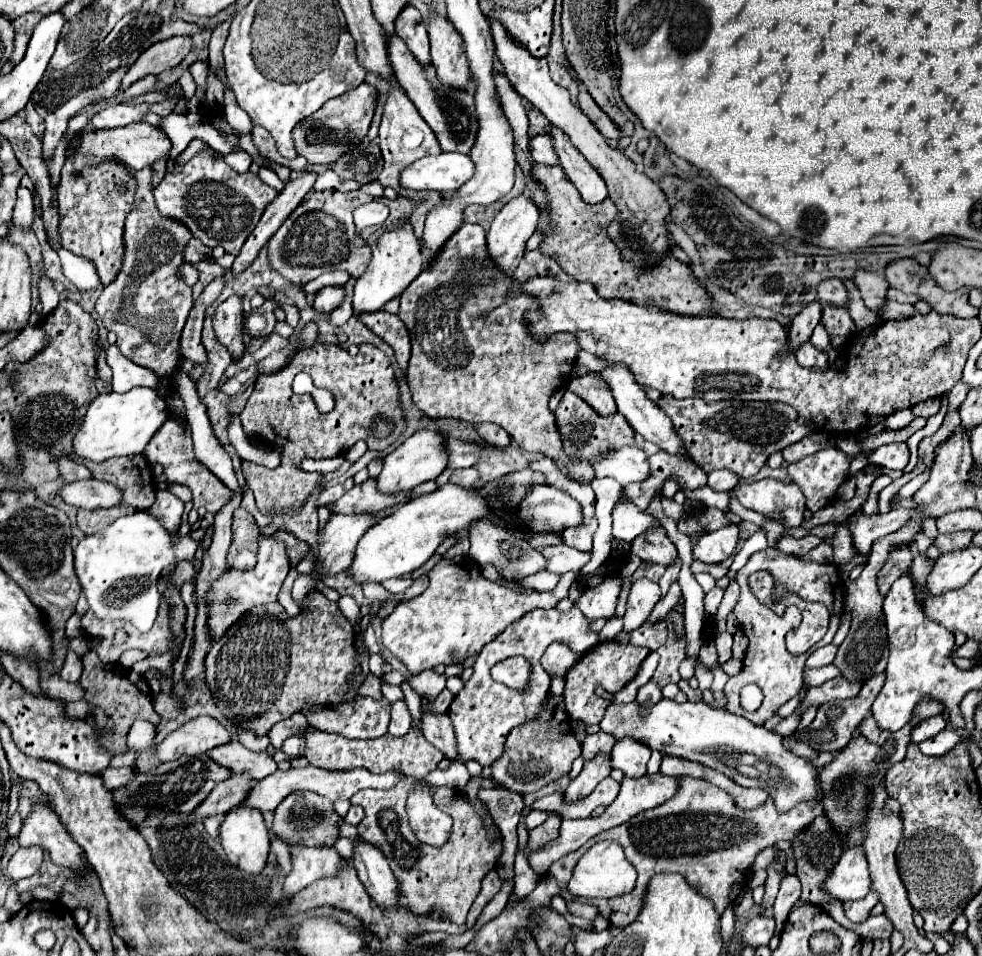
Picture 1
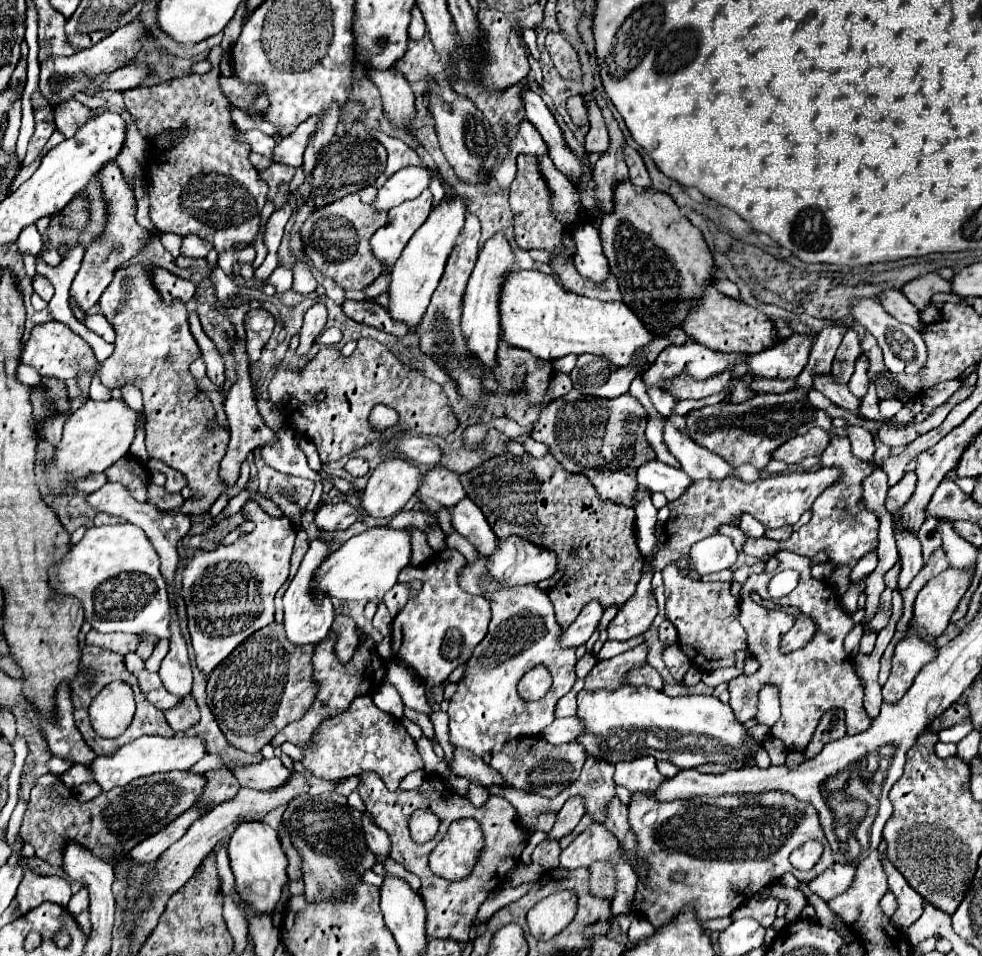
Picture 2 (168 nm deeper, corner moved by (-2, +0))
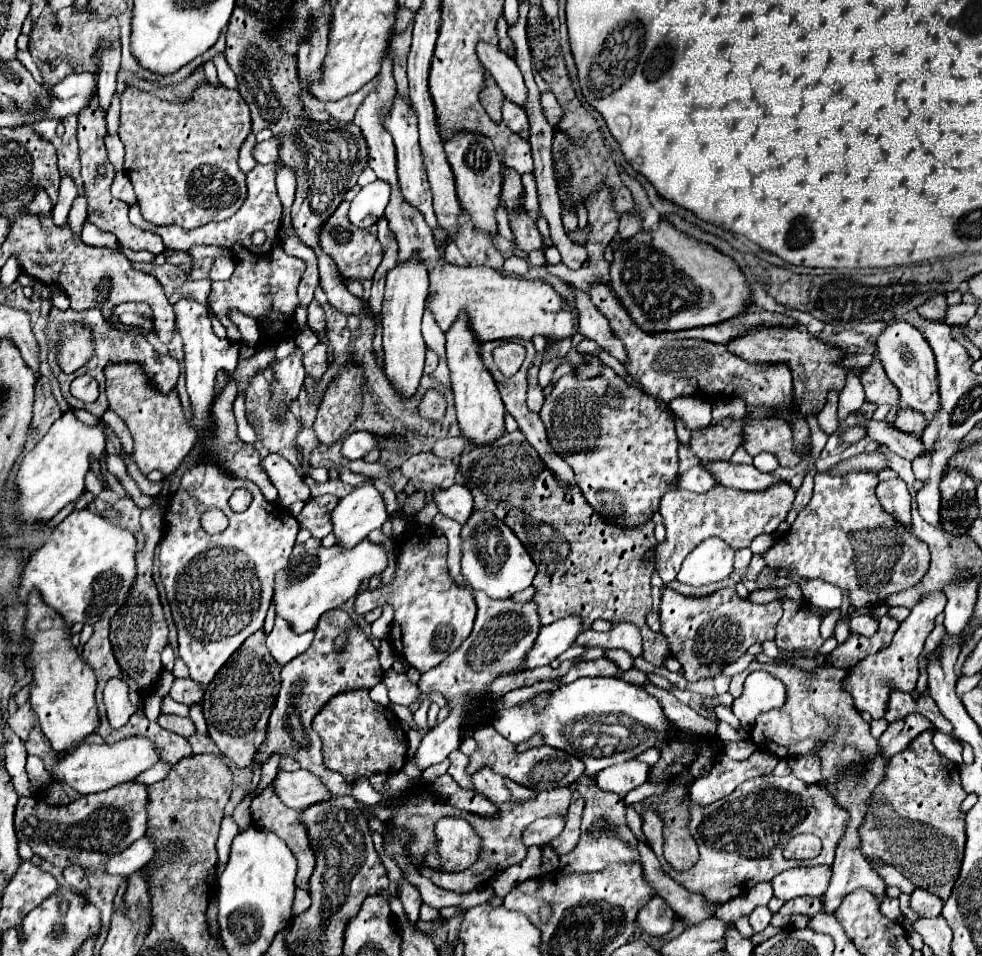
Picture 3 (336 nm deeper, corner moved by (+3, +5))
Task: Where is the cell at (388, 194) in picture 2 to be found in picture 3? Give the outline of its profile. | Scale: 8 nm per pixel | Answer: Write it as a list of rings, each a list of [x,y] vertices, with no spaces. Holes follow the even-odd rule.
[[[376,180],[364,186],[356,198],[350,202],[348,218],[352,224],[366,228],[378,222],[384,216],[384,208],[390,200],[390,184],[384,180]]]

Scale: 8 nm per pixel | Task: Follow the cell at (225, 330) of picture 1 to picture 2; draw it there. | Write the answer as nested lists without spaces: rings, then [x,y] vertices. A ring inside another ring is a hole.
[[[235,339],[233,341],[233,355],[235,355],[235,361],[237,361],[237,383],[231,387],[231,391],[227,393],[227,399],[225,399],[225,413],[227,413],[227,421],[229,421],[229,429],[231,429],[231,443],[229,443],[229,451],[227,455],[223,457],[221,461],[221,479],[233,487],[235,481],[239,479],[239,469],[241,469],[241,463],[245,461],[247,453],[251,453],[255,447],[261,445],[261,441],[273,441],[275,437],[275,431],[271,431],[263,417],[259,415],[257,407],[255,407],[255,399],[253,399],[253,393],[251,393],[251,377],[249,377],[249,361],[247,361],[247,353],[245,353],[245,341],[239,341]]]

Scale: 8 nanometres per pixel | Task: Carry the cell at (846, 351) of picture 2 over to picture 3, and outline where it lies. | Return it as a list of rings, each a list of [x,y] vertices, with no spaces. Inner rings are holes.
[[[830,392],[826,402],[828,402],[828,404],[824,404],[824,408],[818,412],[818,424],[820,424],[820,428],[822,428],[826,434],[834,434],[836,428],[838,428],[838,422],[836,422],[838,396],[836,396],[836,392]]]

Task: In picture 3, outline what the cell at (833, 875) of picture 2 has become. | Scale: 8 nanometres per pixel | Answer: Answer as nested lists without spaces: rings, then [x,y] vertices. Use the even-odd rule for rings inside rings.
[[[830,866],[812,868],[792,868],[774,876],[774,896],[780,900],[792,900],[796,896],[822,896],[832,880]]]

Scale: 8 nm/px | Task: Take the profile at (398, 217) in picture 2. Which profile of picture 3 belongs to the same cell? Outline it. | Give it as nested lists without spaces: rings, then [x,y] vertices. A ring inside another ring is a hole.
[[[400,96],[394,98],[394,104],[392,104],[392,114],[390,118],[386,120],[386,128],[388,132],[392,134],[394,138],[394,146],[396,146],[396,168],[398,168],[398,186],[400,186],[400,192],[404,196],[404,200],[418,208],[424,216],[424,220],[430,224],[432,228],[434,240],[438,244],[447,241],[446,231],[438,224],[436,214],[432,210],[432,192],[430,192],[430,184],[426,180],[426,170],[422,168],[422,160],[420,160],[420,148],[418,148],[418,128],[416,128],[416,116],[414,116],[414,110],[410,108],[410,102],[408,100],[402,100]]]

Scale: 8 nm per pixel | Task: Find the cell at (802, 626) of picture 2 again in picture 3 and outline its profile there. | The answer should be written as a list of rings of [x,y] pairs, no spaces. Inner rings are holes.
[[[670,586],[662,588],[660,622],[662,634],[670,642],[672,656],[682,662],[682,672],[688,680],[714,678],[724,664],[730,664],[746,654],[746,650],[764,640],[774,640],[776,624],[782,618],[778,600],[768,604],[752,604],[738,596],[734,588],[720,588],[708,596],[684,596]]]

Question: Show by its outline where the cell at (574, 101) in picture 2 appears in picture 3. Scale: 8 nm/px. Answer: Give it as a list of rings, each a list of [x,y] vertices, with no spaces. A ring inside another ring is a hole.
[[[552,92],[542,94],[542,108],[544,108],[544,116],[548,118],[548,122],[552,126],[556,126],[564,116],[562,108],[560,108],[560,104],[558,104],[558,100],[556,100],[556,96]]]

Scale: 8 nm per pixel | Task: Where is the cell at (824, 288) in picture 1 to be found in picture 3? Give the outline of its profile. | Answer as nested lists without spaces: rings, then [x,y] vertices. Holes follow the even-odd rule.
[[[892,318],[876,338],[876,354],[882,360],[888,378],[896,384],[902,394],[900,408],[914,408],[926,414],[926,418],[930,420],[930,416],[934,416],[934,412],[938,410],[938,384],[936,360],[924,336],[912,324],[906,324],[906,320]]]

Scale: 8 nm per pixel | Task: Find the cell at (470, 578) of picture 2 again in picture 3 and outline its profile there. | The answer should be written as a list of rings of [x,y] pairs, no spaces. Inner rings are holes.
[[[438,514],[432,520],[432,526],[436,526],[438,530],[444,532],[444,536],[450,542],[448,548],[448,570],[450,570],[450,578],[454,580],[454,584],[468,588],[474,594],[476,606],[478,606],[478,614],[476,614],[476,622],[474,622],[474,630],[472,634],[466,638],[466,642],[454,652],[450,654],[442,664],[438,664],[438,668],[422,674],[418,688],[420,692],[428,694],[428,692],[440,692],[446,698],[446,706],[450,710],[448,718],[438,724],[436,728],[428,730],[428,734],[422,738],[420,748],[416,750],[416,764],[424,770],[432,764],[442,762],[452,750],[458,750],[462,744],[462,736],[466,728],[476,728],[478,724],[490,724],[496,710],[492,706],[488,706],[488,696],[486,692],[490,690],[490,686],[494,684],[496,678],[500,676],[508,676],[508,674],[518,674],[524,670],[526,664],[526,656],[532,650],[538,632],[540,632],[540,616],[538,616],[538,604],[534,600],[526,600],[526,602],[516,602],[512,598],[506,600],[492,600],[488,598],[484,592],[480,590],[472,590],[464,576],[460,574],[460,558],[462,558],[462,538],[460,538],[460,530],[462,526],[442,514]],[[488,712],[488,720],[480,722],[480,716]],[[476,720],[476,722],[472,722]]]

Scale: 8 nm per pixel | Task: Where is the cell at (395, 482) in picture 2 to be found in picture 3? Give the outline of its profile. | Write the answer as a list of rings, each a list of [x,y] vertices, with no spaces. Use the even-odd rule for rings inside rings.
[[[364,482],[344,496],[332,512],[334,534],[338,544],[354,546],[364,540],[372,530],[380,528],[388,518],[382,494],[372,482]]]

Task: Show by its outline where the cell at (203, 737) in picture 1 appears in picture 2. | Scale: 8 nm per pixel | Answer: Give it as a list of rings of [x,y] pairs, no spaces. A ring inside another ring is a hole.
[[[139,737],[123,747],[119,747],[113,755],[99,755],[87,767],[93,775],[93,781],[101,785],[103,791],[111,791],[113,787],[123,787],[139,777],[149,777],[153,773],[167,771],[185,771],[191,769],[201,757],[205,757],[205,745],[199,737]]]

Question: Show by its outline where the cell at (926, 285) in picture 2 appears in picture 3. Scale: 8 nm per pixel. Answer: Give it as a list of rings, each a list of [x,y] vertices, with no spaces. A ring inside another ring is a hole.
[[[934,294],[924,304],[918,306],[918,314],[926,320],[942,320],[946,310],[946,298],[942,294]]]

